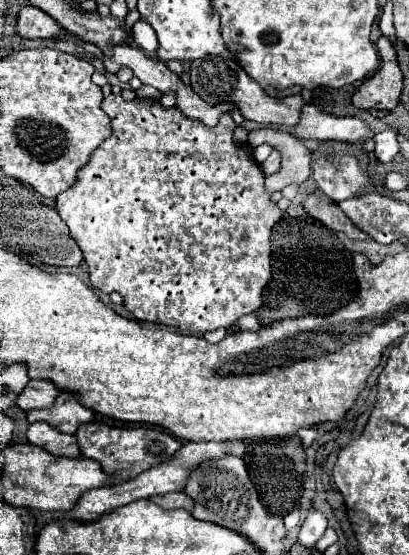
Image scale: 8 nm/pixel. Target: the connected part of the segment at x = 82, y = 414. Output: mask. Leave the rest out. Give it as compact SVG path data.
M64 391L54 409L38 409L38 411L30 411L26 415L28 423L36 423L36 421L46 421L54 427L58 427L62 433L76 433L78 427L82 423L92 423L96 417L96 411L82 405L80 395L78 393L70 393Z

